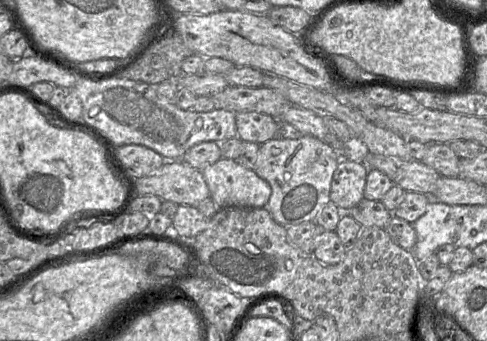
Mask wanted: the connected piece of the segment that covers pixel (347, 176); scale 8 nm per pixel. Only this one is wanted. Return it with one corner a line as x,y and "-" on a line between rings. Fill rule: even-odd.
342,158
333,174
330,201
343,210
356,206
364,198
368,171
364,162

